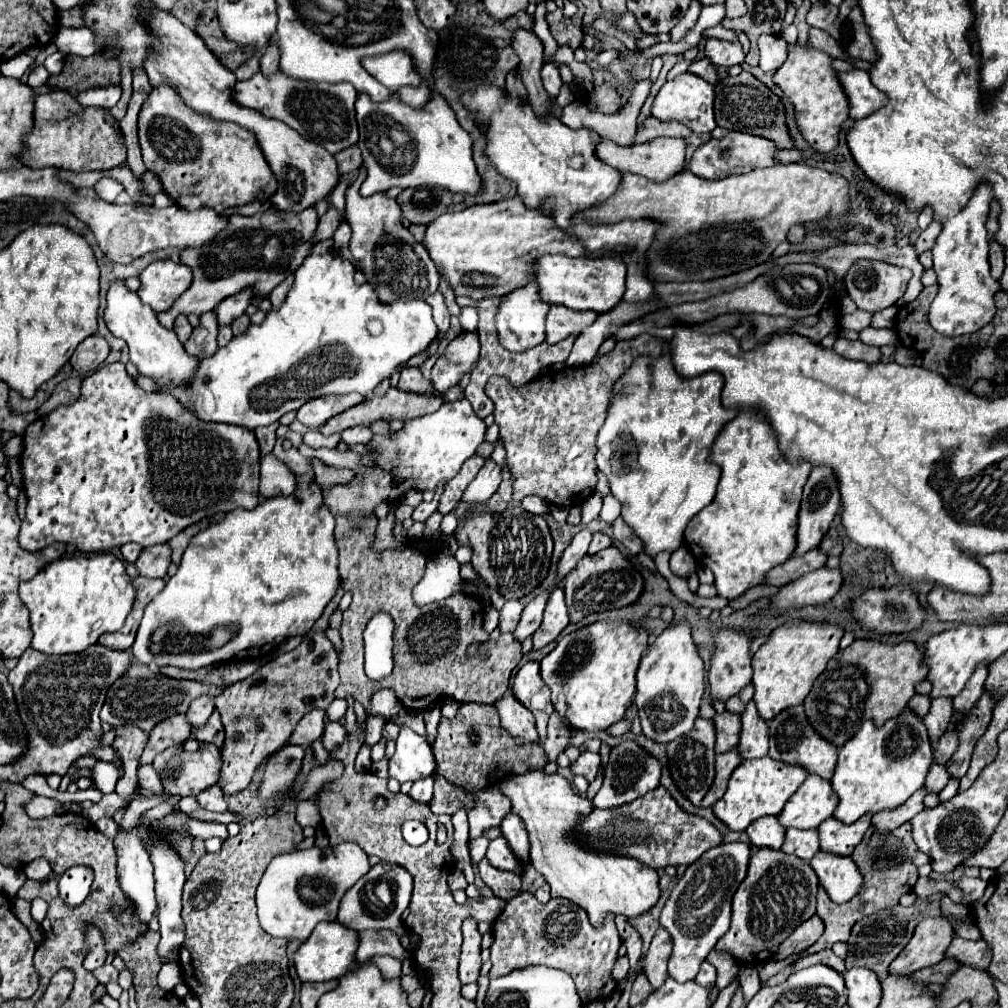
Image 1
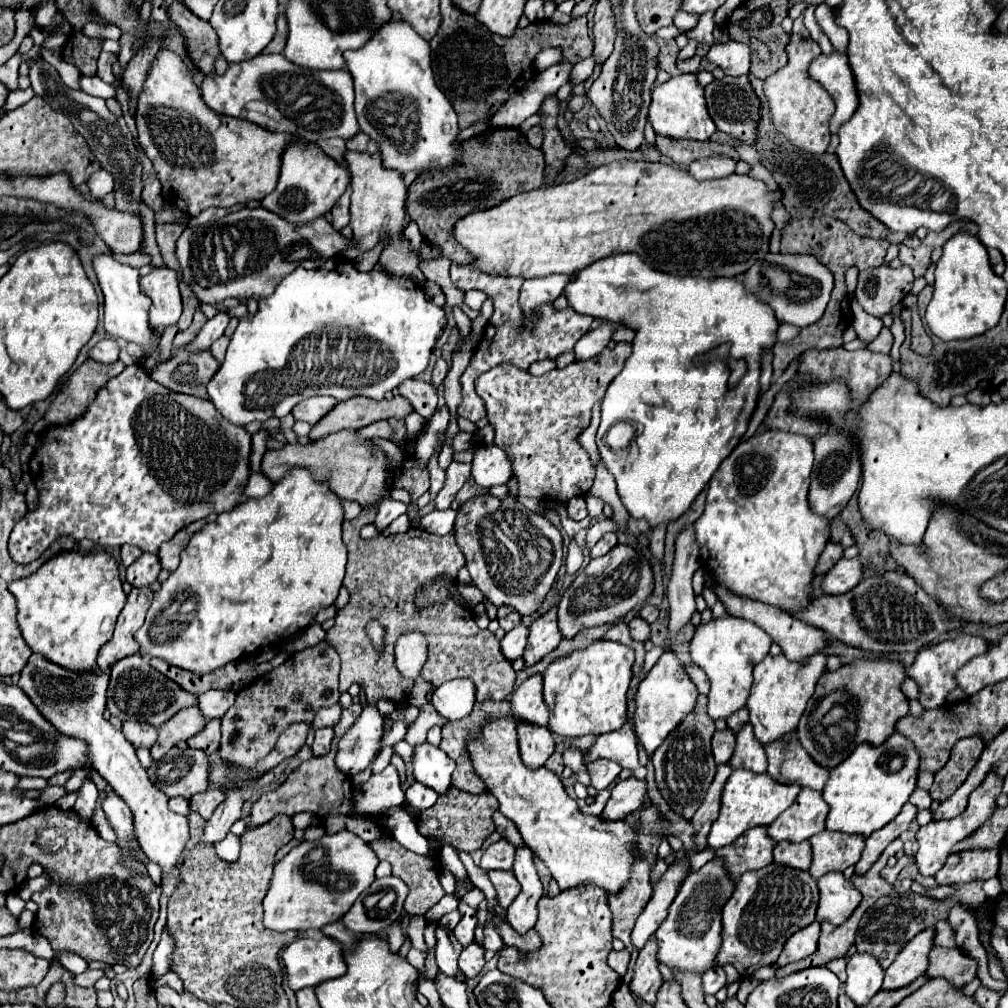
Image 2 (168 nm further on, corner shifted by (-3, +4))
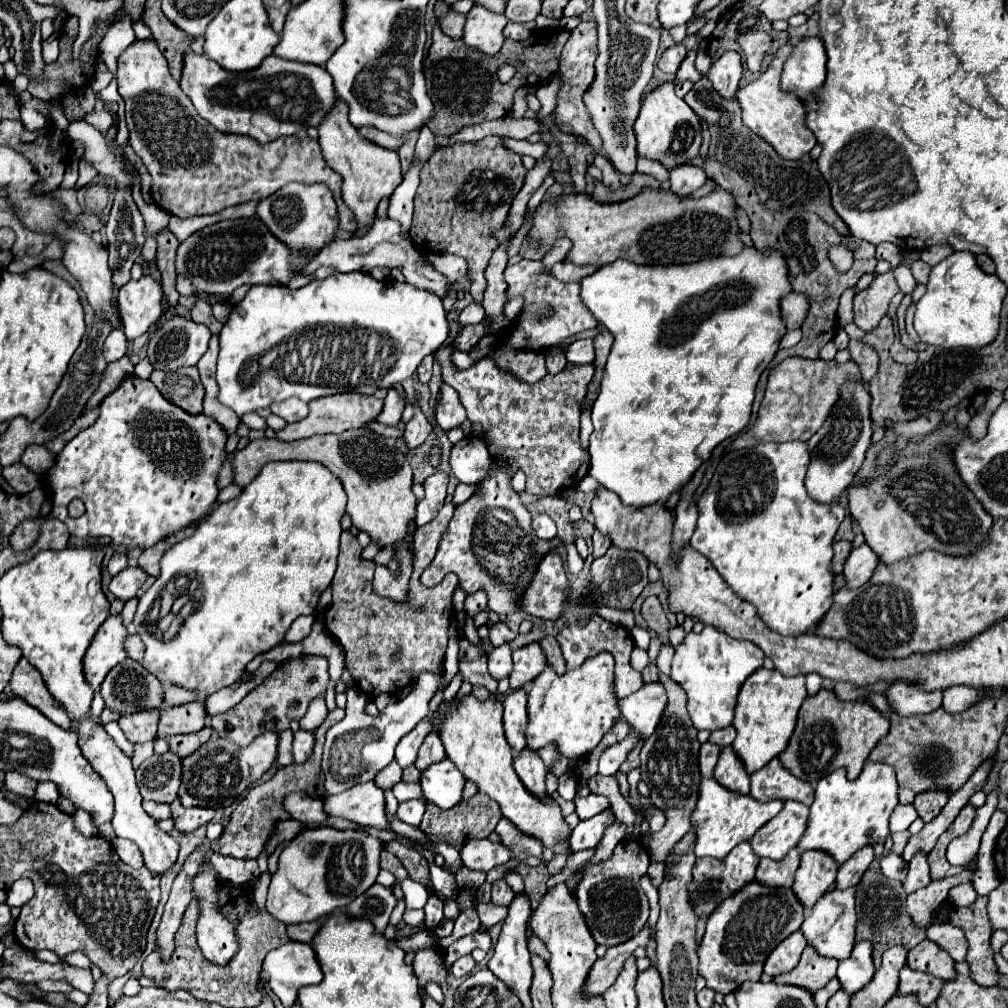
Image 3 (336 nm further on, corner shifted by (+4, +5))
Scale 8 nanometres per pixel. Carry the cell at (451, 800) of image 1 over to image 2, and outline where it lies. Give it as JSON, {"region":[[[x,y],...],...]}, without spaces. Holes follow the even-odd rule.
{"region":[[[452,788],[448,790],[448,794],[440,796],[430,810],[424,810],[424,814],[418,816],[418,832],[424,838],[434,838],[442,844],[450,844],[464,852],[474,852],[480,850],[482,842],[496,830],[492,820],[492,814],[496,810],[498,810],[498,802],[492,794],[488,792],[464,794],[462,790]]]}

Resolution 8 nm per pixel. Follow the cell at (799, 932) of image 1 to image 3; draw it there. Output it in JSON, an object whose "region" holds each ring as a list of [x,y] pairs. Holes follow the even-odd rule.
{"region":[[[801,931],[793,933],[793,937],[787,937],[785,941],[781,941],[781,945],[777,945],[769,953],[769,957],[765,961],[765,973],[769,977],[775,977],[775,975],[791,971],[799,963],[799,957],[805,947],[807,947],[805,935]]]}

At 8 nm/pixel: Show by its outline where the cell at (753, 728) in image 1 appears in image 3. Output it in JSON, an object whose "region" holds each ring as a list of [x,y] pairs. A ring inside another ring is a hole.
{"region":[[[723,747],[721,755],[719,755],[719,763],[715,767],[715,775],[717,781],[733,791],[739,793],[749,793],[749,773],[743,765],[743,761],[739,759],[739,755],[735,755],[733,747]]]}

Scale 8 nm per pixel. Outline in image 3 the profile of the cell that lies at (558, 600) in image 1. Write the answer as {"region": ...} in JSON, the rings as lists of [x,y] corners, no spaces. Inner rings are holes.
{"region":[[[529,643],[513,651],[513,673],[511,673],[511,689],[523,687],[527,681],[535,679],[545,669],[545,651],[539,643]]]}

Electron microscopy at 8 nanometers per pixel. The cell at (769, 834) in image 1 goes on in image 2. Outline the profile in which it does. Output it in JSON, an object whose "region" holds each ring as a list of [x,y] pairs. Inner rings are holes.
{"region":[[[756,826],[748,830],[748,836],[738,838],[732,846],[726,846],[724,850],[716,850],[714,858],[724,860],[724,870],[726,874],[738,882],[738,878],[744,872],[750,870],[760,870],[772,862],[772,850],[774,842],[766,836],[764,826]]]}

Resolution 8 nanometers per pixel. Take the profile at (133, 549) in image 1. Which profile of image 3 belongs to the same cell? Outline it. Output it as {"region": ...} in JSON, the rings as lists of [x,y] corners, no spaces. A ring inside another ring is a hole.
{"region":[[[115,551],[113,557],[111,557],[111,561],[109,561],[109,565],[107,565],[107,569],[109,569],[111,575],[117,575],[121,569],[127,567],[127,563],[129,563],[127,553],[125,551]]]}

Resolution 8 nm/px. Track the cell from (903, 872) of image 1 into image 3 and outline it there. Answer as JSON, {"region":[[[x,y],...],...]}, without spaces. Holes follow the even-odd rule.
{"region":[[[809,945],[803,955],[801,961],[797,963],[797,967],[789,973],[777,975],[773,981],[775,983],[789,983],[789,985],[799,985],[809,989],[811,993],[815,993],[819,987],[823,987],[829,979],[835,977],[835,969],[837,969],[839,961],[833,961],[833,957],[821,957],[813,945]]]}

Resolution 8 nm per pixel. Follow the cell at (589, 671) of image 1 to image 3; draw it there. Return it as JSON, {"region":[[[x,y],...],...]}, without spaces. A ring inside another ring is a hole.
{"region":[[[611,653],[589,657],[589,661],[583,661],[577,669],[565,671],[563,675],[557,675],[557,671],[547,665],[529,691],[527,747],[541,749],[547,743],[557,743],[563,757],[581,757],[581,753],[595,749],[603,735],[617,723],[617,717],[621,717],[613,675],[615,659]]]}

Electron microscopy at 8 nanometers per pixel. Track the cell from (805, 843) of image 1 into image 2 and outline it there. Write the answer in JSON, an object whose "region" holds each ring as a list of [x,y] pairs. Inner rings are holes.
{"region":[[[782,842],[774,846],[774,864],[778,866],[788,866],[796,870],[808,870],[812,862],[812,848],[810,842]]]}

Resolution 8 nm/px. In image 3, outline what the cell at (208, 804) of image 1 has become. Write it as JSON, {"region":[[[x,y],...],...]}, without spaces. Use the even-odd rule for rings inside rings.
{"region":[[[181,801],[171,803],[175,827],[179,831],[193,831],[203,823],[209,823],[215,817],[215,809],[209,807],[183,807]]]}

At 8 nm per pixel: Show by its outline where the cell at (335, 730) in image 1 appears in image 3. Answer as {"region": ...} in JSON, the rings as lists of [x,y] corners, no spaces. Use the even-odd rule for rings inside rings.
{"region":[[[297,731],[295,743],[293,743],[295,763],[303,763],[305,759],[309,759],[313,753],[313,747],[315,747],[315,735],[311,731]]]}

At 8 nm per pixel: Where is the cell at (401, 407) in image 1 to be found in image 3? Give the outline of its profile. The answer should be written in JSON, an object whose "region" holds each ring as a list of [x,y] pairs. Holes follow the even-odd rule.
{"region":[[[343,393],[343,395],[331,395],[331,397],[321,397],[309,403],[309,415],[297,423],[287,425],[285,429],[277,431],[277,439],[281,441],[297,441],[313,435],[323,435],[323,433],[343,433],[347,429],[359,429],[365,423],[373,421],[379,413],[383,411],[383,399],[359,395],[359,393]]]}

